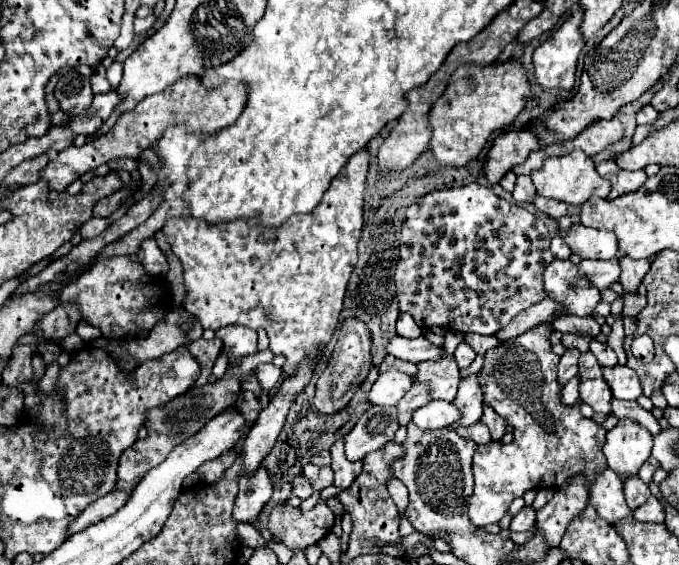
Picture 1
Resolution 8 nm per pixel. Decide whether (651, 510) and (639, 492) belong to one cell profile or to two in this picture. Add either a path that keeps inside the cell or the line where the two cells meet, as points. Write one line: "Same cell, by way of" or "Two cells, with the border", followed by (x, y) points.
Two cells, with the border (633, 511), (639, 508), (639, 506), (642, 506), (647, 501), (647, 498), (649, 498), (649, 496), (652, 495)

